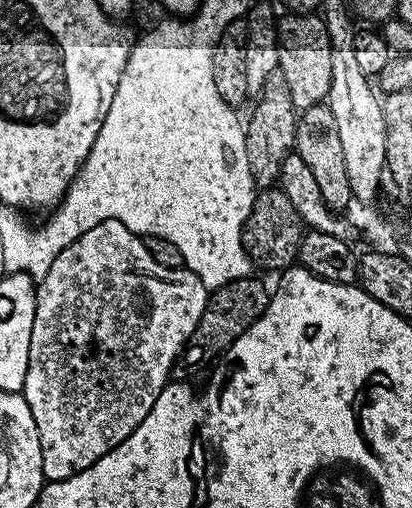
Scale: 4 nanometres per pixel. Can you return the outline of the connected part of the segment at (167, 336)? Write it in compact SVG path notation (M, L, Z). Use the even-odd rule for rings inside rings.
M110 219L101 221L101 225L93 225L89 233L81 233L69 249L61 249L49 265L49 273L45 273L43 279L38 280L35 288L35 312L33 313L33 337L29 341L29 369L25 373L25 385L22 394L33 409L33 421L37 421L37 433L41 437L41 469L43 478L47 481L61 481L89 469L98 459L105 457L114 447L121 445L145 421L149 409L153 409L153 401L167 386L172 378L171 370L179 359L179 354L191 342L191 336L195 334L197 325L207 308L209 289L186 266L166 267L157 265L149 253L146 242L140 236L134 235L121 221Z

